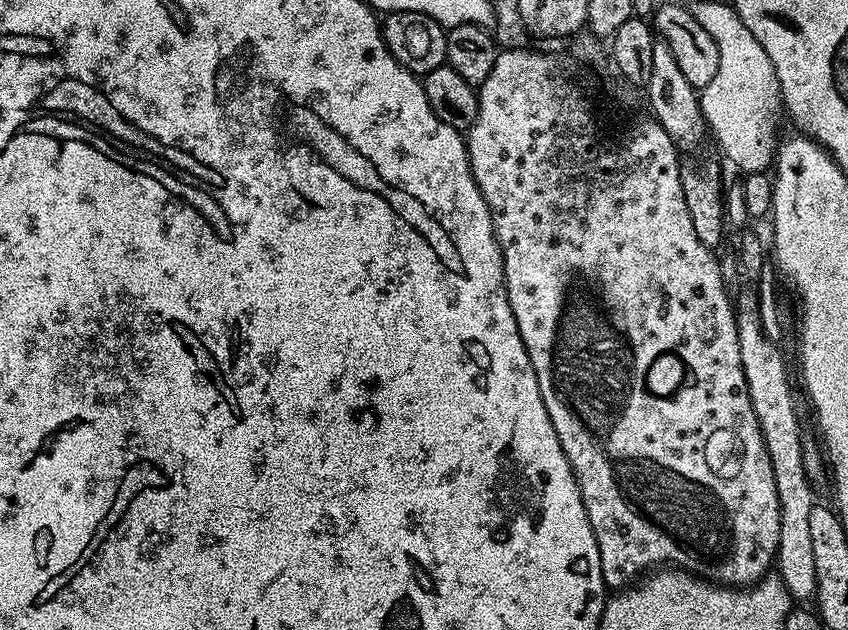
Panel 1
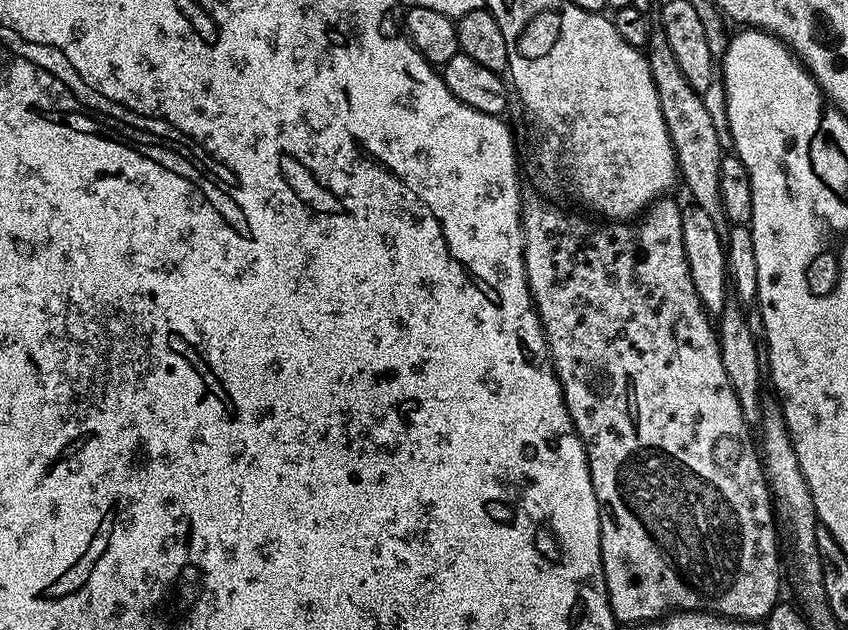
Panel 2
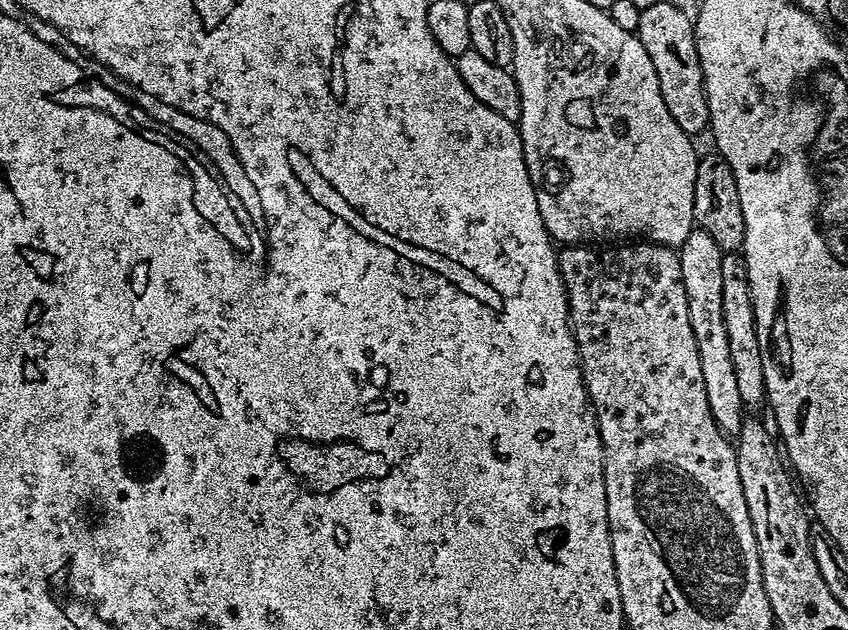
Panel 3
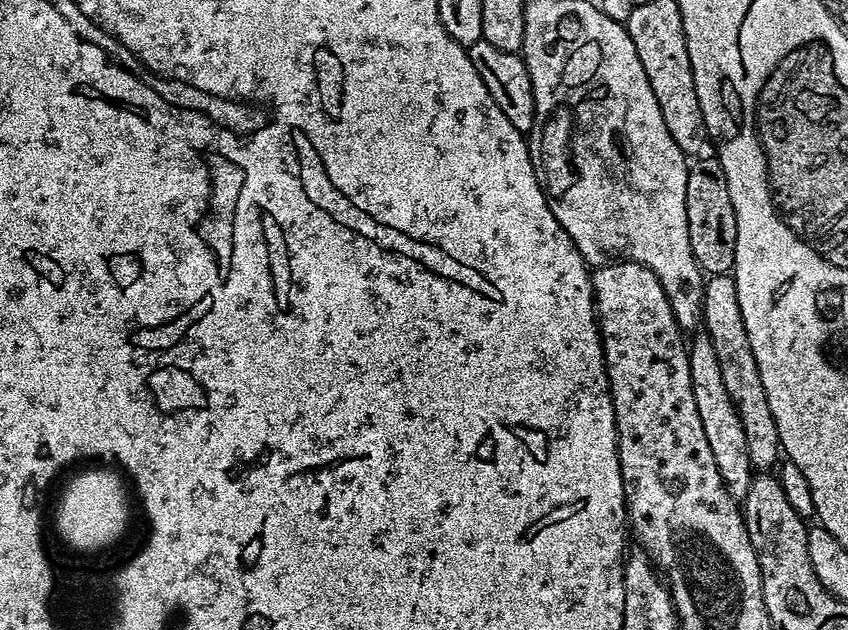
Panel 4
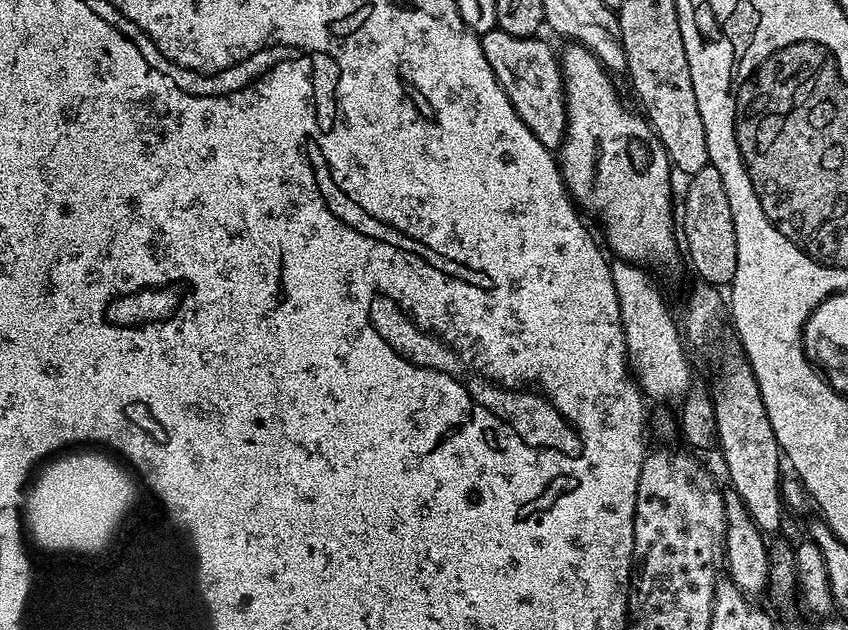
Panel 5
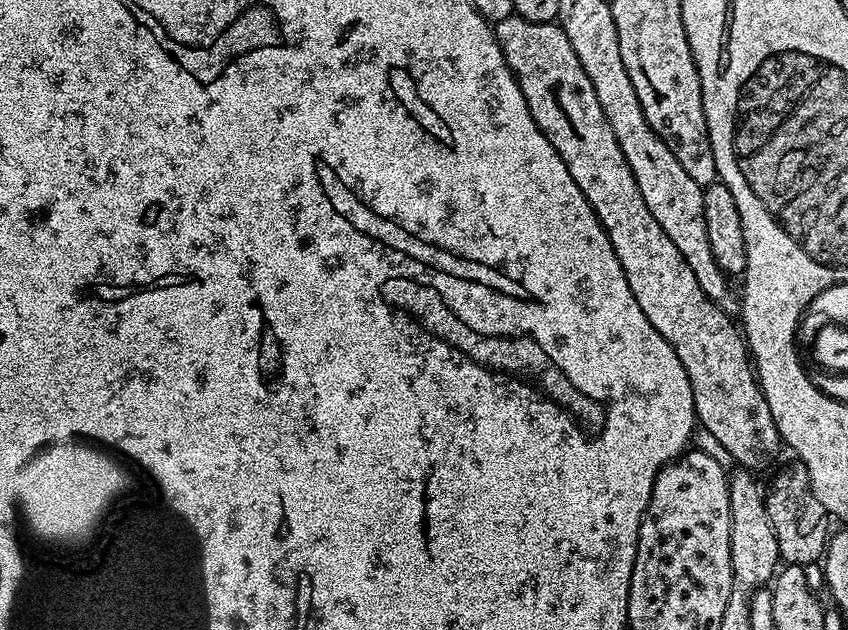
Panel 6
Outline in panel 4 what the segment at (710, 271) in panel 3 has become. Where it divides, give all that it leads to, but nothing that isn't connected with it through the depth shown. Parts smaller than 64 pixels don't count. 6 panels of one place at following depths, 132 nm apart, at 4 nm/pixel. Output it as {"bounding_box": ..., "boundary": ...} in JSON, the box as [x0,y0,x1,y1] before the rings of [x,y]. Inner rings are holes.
{"bounding_box":[688,334,754,502],"boundary":[[[703,334],[692,337],[688,344],[688,357],[690,386],[694,386],[694,406],[698,406],[698,418],[702,418],[702,430],[706,430],[706,442],[710,442],[710,451],[714,454],[714,462],[718,466],[718,474],[722,474],[726,490],[738,502],[743,502],[750,490],[754,469],[746,450],[742,420],[738,418],[734,402],[730,402],[730,394],[726,394],[726,385],[722,383],[722,369],[718,366],[718,354],[714,354],[710,338]]]}

